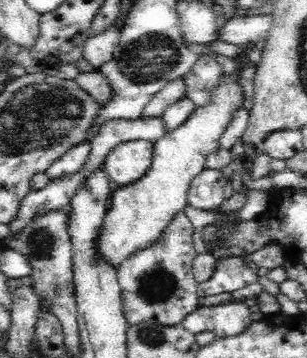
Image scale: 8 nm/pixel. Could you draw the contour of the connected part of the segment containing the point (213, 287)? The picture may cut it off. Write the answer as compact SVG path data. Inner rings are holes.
M222 257L214 264L214 275L206 283L198 283L199 297L231 293L256 283L257 273L248 266L247 257Z

